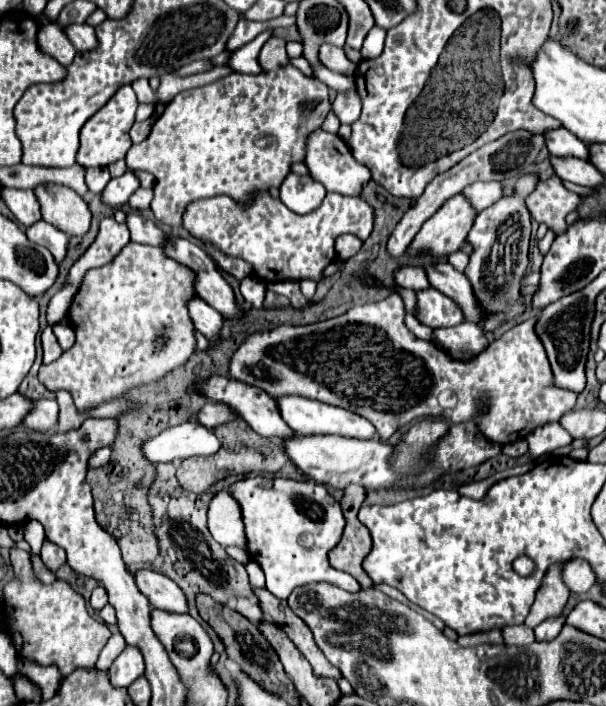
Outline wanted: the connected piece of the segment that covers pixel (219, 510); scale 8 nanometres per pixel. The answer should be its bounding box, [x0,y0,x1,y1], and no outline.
[207,491,250,554]

